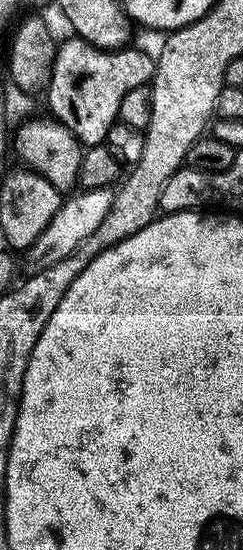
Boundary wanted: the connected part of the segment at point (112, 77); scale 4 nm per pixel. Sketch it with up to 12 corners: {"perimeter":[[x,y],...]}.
{"perimeter":[[59,45],[51,115],[84,146],[107,141],[122,98],[156,61],[133,46]]}

